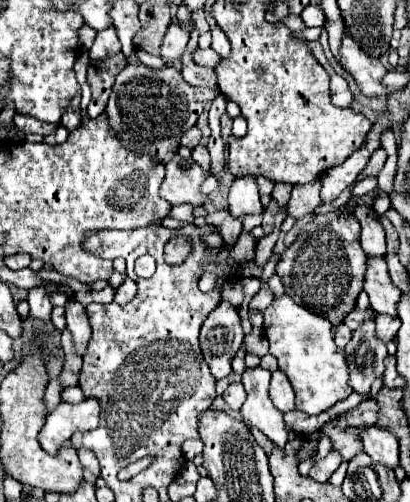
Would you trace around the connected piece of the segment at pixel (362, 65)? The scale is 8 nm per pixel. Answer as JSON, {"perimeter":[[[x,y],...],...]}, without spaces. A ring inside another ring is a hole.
{"perimeter":[[[349,33],[343,35],[341,43],[341,65],[353,75],[355,83],[359,85],[361,93],[365,97],[389,97],[387,87],[381,83],[383,77],[389,73],[387,67],[375,57],[367,57],[359,45],[349,37]]]}

